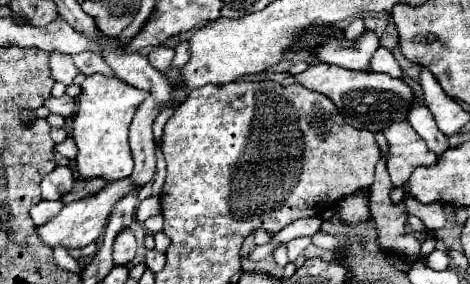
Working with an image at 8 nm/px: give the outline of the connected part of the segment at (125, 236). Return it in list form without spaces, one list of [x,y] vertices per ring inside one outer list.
[[[124,229],[116,241],[114,241],[114,265],[120,267],[120,265],[130,265],[132,259],[136,257],[136,239],[134,239],[134,233],[130,229]]]

